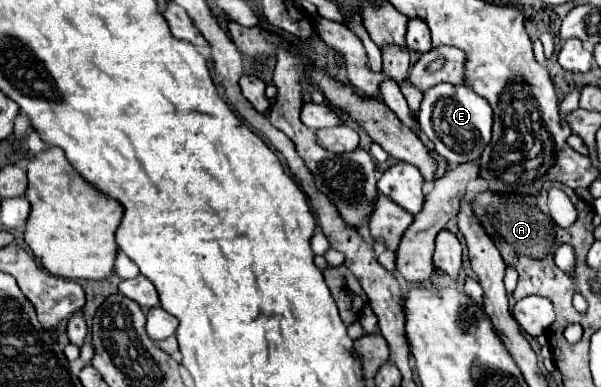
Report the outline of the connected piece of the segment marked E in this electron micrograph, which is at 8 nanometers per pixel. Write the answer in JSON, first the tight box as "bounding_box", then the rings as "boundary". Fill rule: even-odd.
{"bounding_box":[418,84,492,164],"boundary":[[[438,84],[424,92],[424,100],[418,110],[418,124],[428,140],[434,142],[434,148],[448,158],[448,164],[462,164],[478,160],[482,148],[490,142],[492,108],[470,86]]]}

